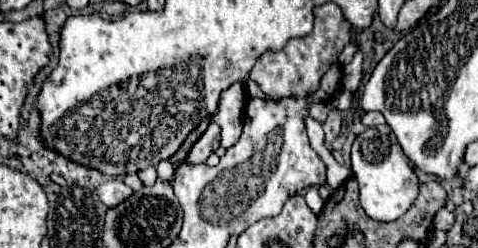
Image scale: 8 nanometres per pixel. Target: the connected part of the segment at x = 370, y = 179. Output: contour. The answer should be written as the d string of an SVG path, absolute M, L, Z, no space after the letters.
M371 127L357 135L351 147L351 169L359 183L359 203L375 221L395 221L415 201L419 193L417 175L389 127Z

